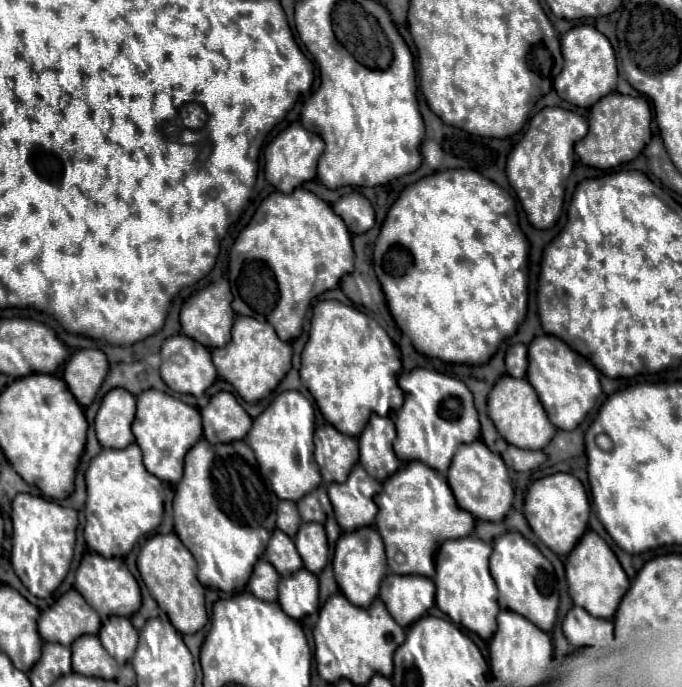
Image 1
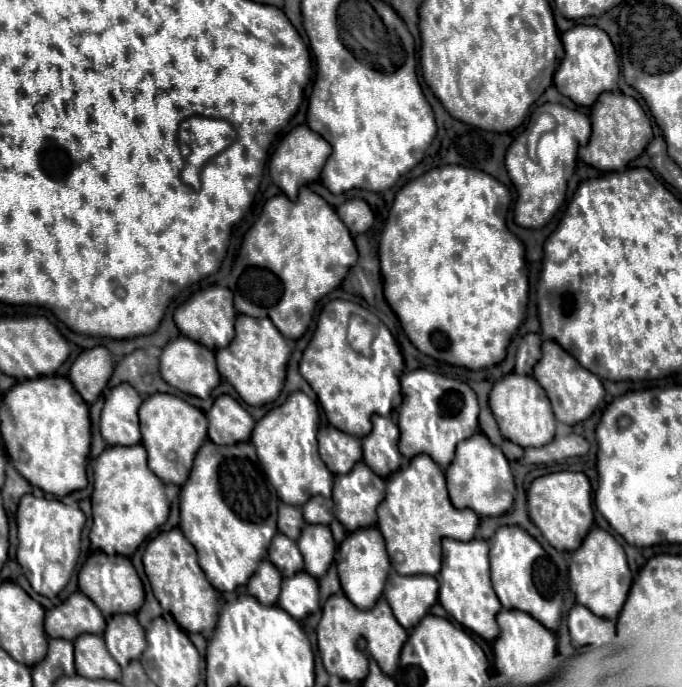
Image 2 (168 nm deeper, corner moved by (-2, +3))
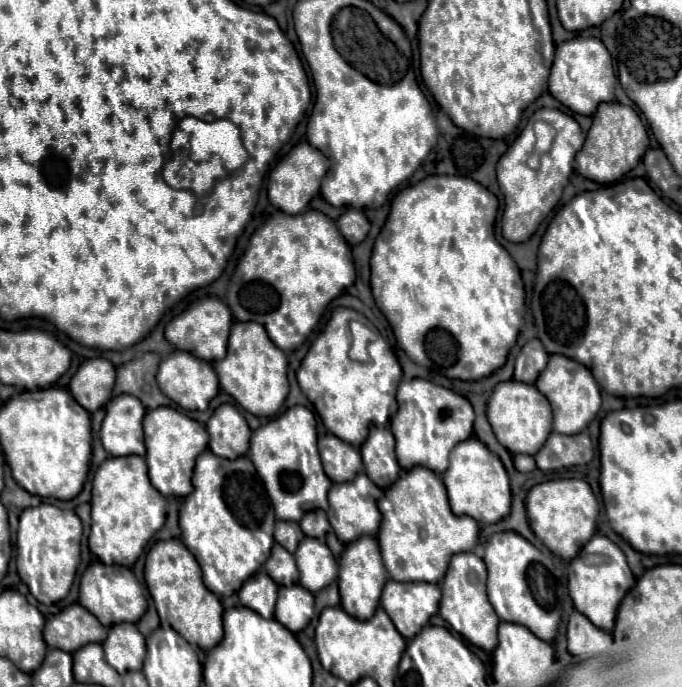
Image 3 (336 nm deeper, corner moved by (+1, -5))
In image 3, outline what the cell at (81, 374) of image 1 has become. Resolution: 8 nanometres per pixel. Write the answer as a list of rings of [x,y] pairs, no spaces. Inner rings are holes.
[[[102,357],[84,361],[70,379],[70,393],[90,413],[100,409],[114,387],[114,365]]]

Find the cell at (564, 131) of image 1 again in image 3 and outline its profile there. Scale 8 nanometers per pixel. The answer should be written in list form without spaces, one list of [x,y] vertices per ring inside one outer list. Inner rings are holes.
[[[538,109],[508,151],[496,165],[498,183],[506,199],[502,215],[502,235],[508,241],[528,241],[546,215],[556,207],[568,179],[574,172],[573,163],[584,144],[585,134],[578,122],[558,109]]]

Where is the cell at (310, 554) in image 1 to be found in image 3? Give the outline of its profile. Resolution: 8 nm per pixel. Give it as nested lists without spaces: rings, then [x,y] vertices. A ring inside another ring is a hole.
[[[304,537],[294,555],[300,571],[300,585],[304,589],[316,593],[336,579],[338,563],[324,541]]]

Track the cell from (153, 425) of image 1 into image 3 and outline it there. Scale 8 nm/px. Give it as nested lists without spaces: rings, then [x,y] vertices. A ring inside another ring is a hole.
[[[158,407],[144,415],[144,439],[146,439],[146,463],[152,485],[166,497],[186,497],[192,491],[192,471],[196,457],[208,449],[206,429],[172,407]]]

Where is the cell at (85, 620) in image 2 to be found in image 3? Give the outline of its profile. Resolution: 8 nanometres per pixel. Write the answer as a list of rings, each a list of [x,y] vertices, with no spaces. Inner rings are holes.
[[[78,603],[50,617],[44,627],[44,641],[48,647],[56,647],[68,653],[74,653],[86,643],[102,643],[104,639],[106,629],[88,609],[80,607]]]

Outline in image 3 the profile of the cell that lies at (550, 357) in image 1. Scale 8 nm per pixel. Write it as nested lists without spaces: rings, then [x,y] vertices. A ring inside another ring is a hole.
[[[550,355],[548,367],[540,373],[540,379],[536,379],[534,385],[538,387],[538,391],[542,395],[546,395],[546,399],[552,405],[554,429],[558,433],[574,435],[574,433],[584,431],[600,409],[600,389],[592,377],[592,373],[584,365],[572,361],[564,355]]]

